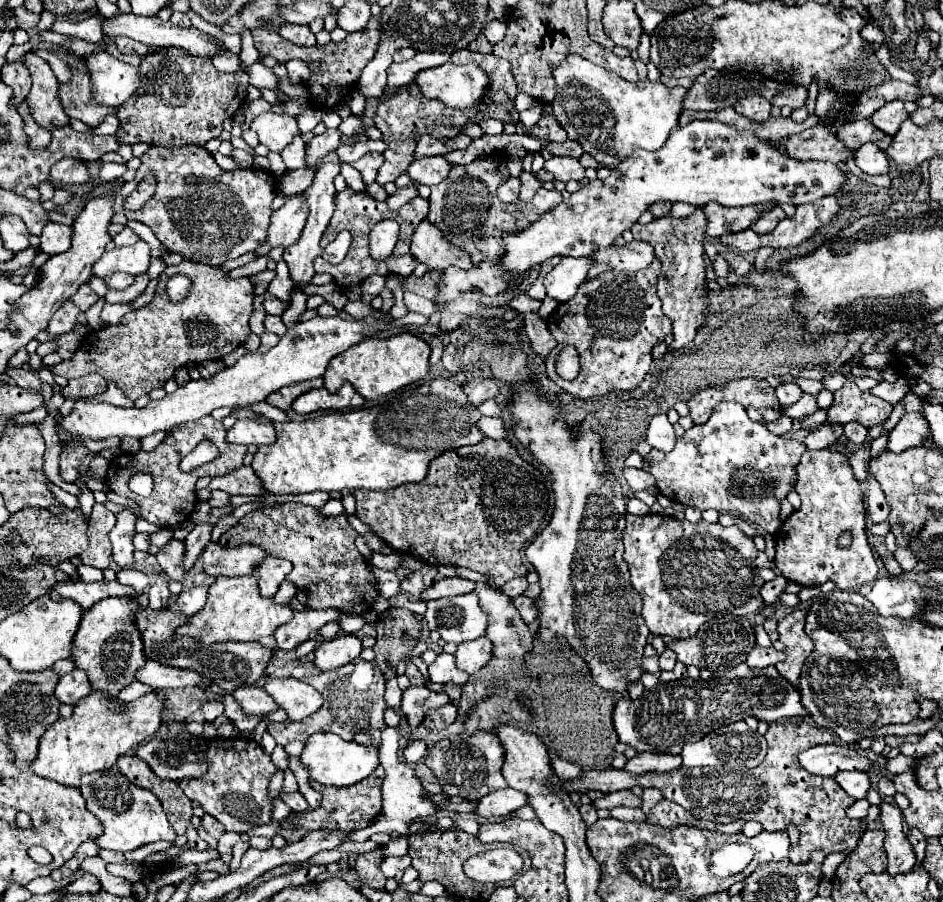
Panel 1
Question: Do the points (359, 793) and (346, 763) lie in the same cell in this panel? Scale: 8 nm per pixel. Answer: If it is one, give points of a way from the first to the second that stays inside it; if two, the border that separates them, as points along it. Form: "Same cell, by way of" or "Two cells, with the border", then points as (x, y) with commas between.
Two cells, with the border (309, 779), (317, 780), (323, 785), (343, 788), (353, 786), (368, 778), (380, 765)

